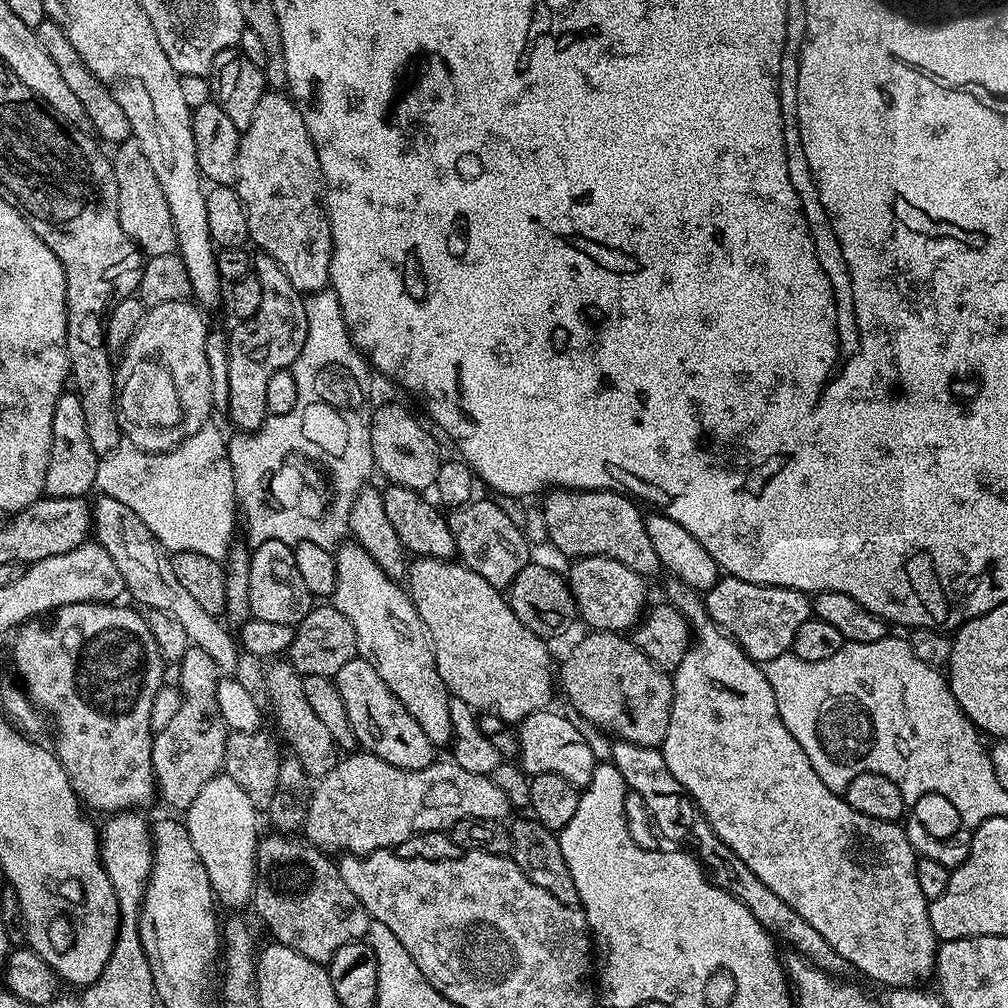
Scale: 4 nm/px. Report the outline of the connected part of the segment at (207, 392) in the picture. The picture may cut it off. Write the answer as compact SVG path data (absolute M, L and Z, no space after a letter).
M191 299L153 304L119 357L115 369L116 410L131 447L144 452L170 452L209 423L214 412L206 358L210 324L203 315Z

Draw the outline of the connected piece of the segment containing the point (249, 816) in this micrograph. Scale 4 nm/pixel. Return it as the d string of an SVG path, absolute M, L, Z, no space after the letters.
M227 774L215 776L198 793L198 798L186 809L186 827L190 834L190 842L194 842L194 850L198 850L198 858L202 858L202 866L206 866L206 874L212 883L212 891L215 899L221 905L232 908L228 910L240 910L243 904L247 905L252 899L252 891L256 885L256 846L262 839L260 832L260 820L256 817L258 805L248 797L246 790L234 782Z

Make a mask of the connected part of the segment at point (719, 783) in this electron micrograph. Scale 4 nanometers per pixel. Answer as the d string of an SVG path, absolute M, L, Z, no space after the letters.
M672 582L669 585L667 599L688 621L691 635L694 637L689 643L688 652L682 658L682 662L676 667L675 672L671 673L670 726L666 730L666 738L662 745L666 766L670 766L670 774L674 774L674 778L682 782L684 790L692 795L694 802L710 822L714 834L718 834L718 838L722 838L722 842L726 842L726 846L730 846L730 850L734 850L734 854L738 854L738 858L742 858L742 862L746 862L746 866L750 866L750 870L754 870L754 874L758 874L758 878L762 878L762 882L766 882L766 886L770 886L770 890L774 890L774 894L778 894L778 898L782 898L782 902L790 906L790 910L798 910L798 914L802 914L802 918L806 918L806 922L810 922L810 926L814 926L814 930L818 930L818 934L822 934L822 938L826 938L826 942L830 942L830 946L834 946L837 954L846 958L848 965L855 971L857 968L862 975L869 976L870 979L877 980L880 984L888 984L889 989L916 986L924 982L920 980L926 979L927 976L929 979L936 967L938 941L928 917L930 902L918 886L916 877L918 853L913 850L912 843L908 841L907 831L899 823L870 818L854 810L854 806L844 801L841 793L830 791L826 782L822 782L822 778L814 774L814 766L810 766L810 758L806 758L806 750L802 750L794 734L786 730L786 722L782 722L778 714L778 702L774 702L774 690L770 690L770 682L766 682L763 667L757 661L751 660L736 645L731 636L727 636L708 617L708 611L702 603L701 593L697 589L687 588L679 582Z

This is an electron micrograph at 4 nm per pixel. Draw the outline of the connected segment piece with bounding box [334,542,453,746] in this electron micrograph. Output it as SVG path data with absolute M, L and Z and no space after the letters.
M345 542L335 549L336 569L338 570L338 582L334 593L334 607L342 614L346 614L346 618L350 618L350 626L354 626L354 634L356 635L356 650L363 659L370 660L372 665L378 670L378 674L382 678L382 682L386 682L386 686L390 686L390 690L394 694L394 698L398 698L402 702L402 706L406 706L406 710L410 710L410 714L414 718L414 722L418 722L418 726L422 726L422 730L426 733L426 738L430 738L430 742L434 746L451 745L452 723L450 722L450 693L448 687L442 682L442 678L436 669L436 659L432 653L432 641L428 638L428 631L424 629L422 618L418 614L418 610L414 606L412 597L408 595L403 587L400 588L395 579L390 577L380 569L378 562L374 562L374 558L370 558L370 554L366 554L366 550L362 550L362 546L355 542Z

